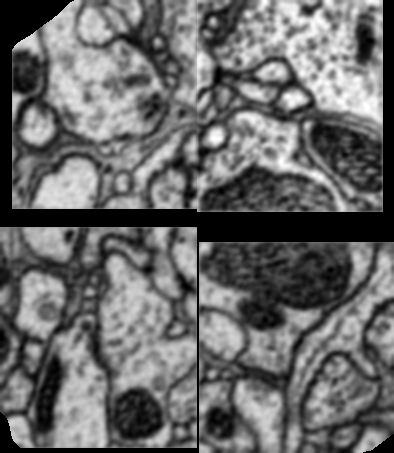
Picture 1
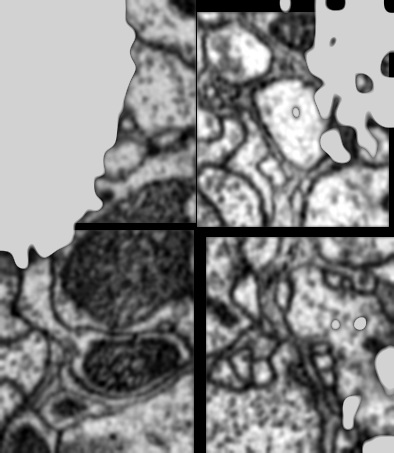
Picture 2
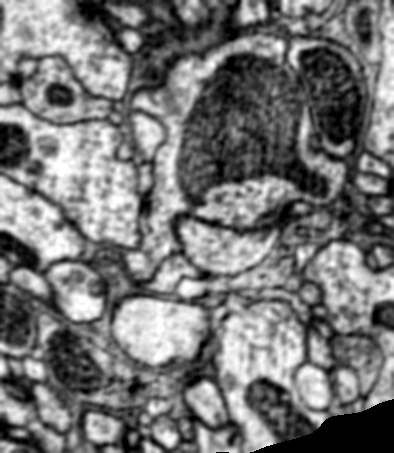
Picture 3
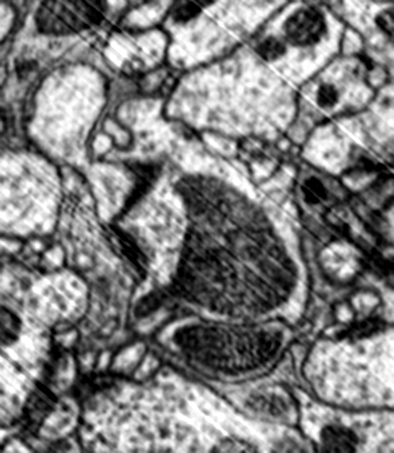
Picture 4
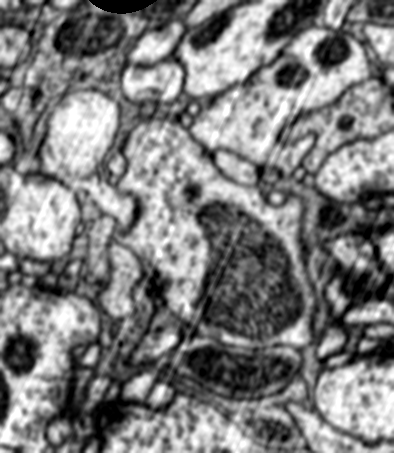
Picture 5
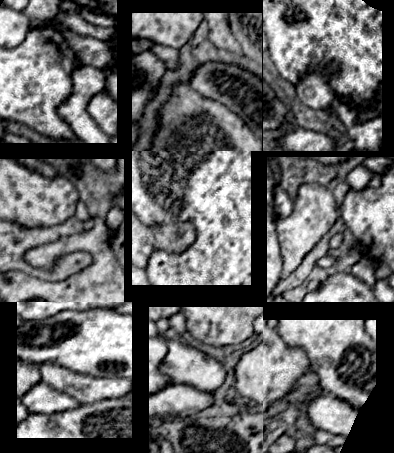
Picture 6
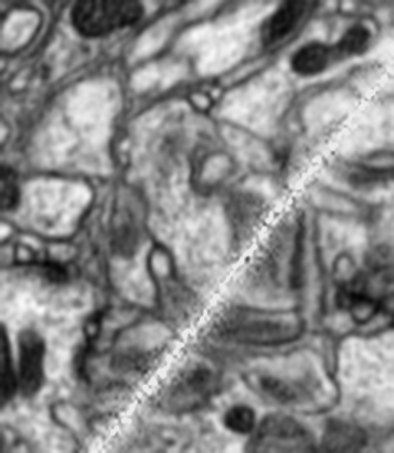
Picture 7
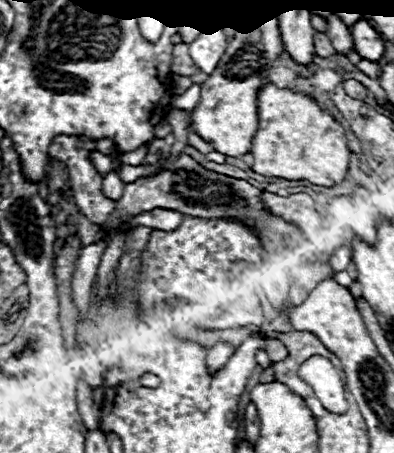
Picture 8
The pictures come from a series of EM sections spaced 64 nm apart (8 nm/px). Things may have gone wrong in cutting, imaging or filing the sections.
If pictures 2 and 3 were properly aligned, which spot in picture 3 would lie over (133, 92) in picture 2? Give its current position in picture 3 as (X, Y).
(88, 171)

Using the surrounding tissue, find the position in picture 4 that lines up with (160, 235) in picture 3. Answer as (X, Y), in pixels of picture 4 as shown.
(161, 140)

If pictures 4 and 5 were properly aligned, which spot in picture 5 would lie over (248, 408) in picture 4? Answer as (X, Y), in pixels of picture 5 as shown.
(262, 434)

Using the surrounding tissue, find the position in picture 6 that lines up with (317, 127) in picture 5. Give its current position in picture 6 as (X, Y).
(43, 251)

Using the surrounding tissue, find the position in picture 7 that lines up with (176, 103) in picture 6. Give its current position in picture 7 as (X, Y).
(315, 289)

